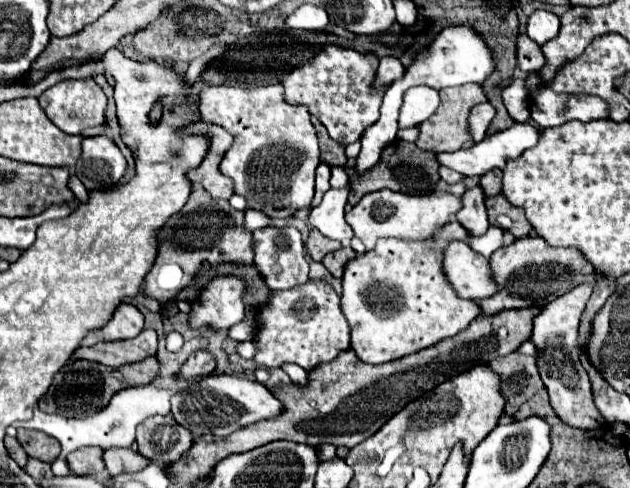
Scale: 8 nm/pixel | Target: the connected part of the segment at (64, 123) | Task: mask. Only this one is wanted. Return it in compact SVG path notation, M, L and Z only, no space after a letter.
M92 78L62 80L62 82L54 84L54 88L48 88L46 92L42 92L42 96L38 100L40 100L40 106L46 112L48 120L66 134L80 135L84 130L102 126L106 122L106 116L104 116L106 94L102 92L102 88Z

